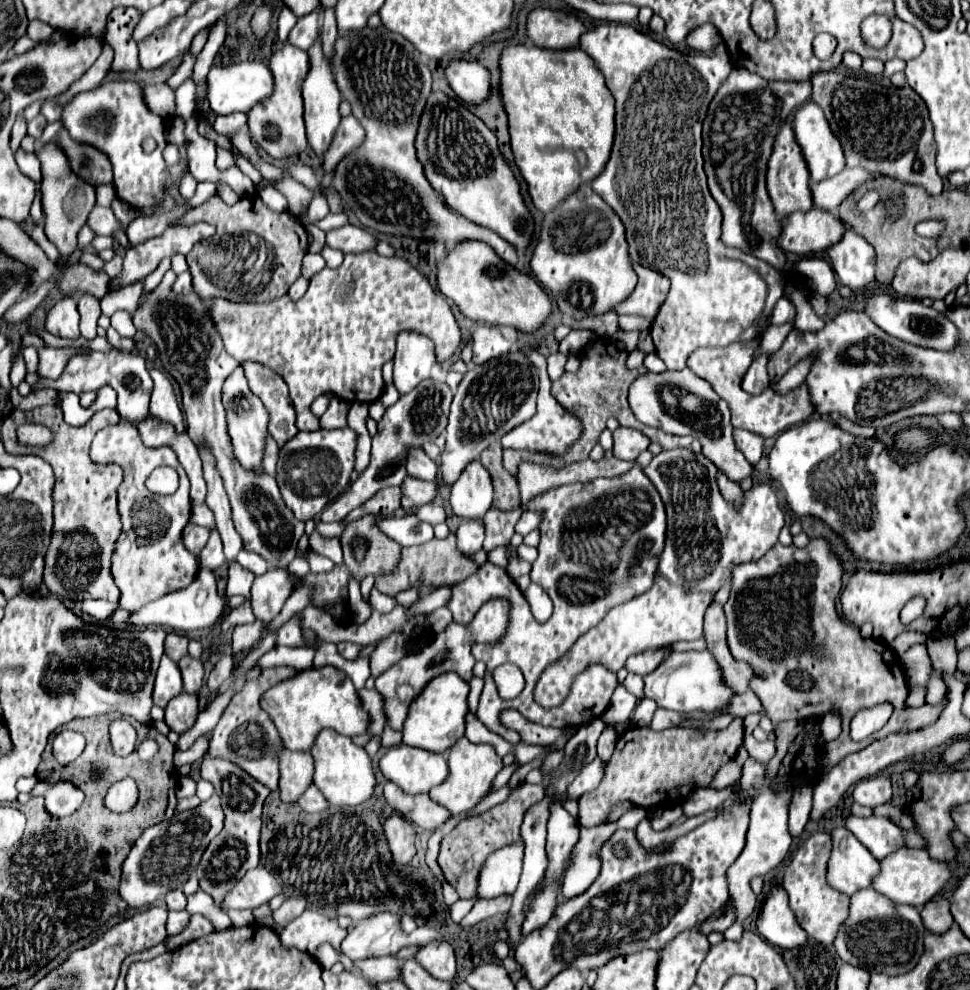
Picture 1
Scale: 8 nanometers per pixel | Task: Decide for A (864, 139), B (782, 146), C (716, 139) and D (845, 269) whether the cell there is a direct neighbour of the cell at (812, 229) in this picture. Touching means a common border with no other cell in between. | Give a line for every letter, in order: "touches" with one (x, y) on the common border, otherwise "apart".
A: apart
B: touches (796, 211)
C: touches (776, 238)
D: touches (838, 239)

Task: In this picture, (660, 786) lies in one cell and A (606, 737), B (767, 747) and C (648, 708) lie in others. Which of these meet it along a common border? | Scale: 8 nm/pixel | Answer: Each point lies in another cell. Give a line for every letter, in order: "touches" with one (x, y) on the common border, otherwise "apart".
A: touches (613, 748)
B: touches (743, 734)
C: touches (639, 725)

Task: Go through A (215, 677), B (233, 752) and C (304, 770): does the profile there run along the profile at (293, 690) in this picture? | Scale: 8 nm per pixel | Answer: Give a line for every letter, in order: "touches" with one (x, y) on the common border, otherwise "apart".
A: apart
B: touches (266, 711)
C: touches (296, 750)

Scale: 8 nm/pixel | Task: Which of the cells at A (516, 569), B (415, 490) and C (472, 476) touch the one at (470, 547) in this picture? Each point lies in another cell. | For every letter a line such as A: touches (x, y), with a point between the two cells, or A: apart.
A: apart
B: apart
C: touches (470, 519)

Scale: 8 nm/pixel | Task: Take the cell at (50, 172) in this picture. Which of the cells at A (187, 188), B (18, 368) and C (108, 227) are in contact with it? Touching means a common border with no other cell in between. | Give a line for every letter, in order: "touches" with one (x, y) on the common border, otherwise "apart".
A: apart
B: apart
C: touches (89, 214)

